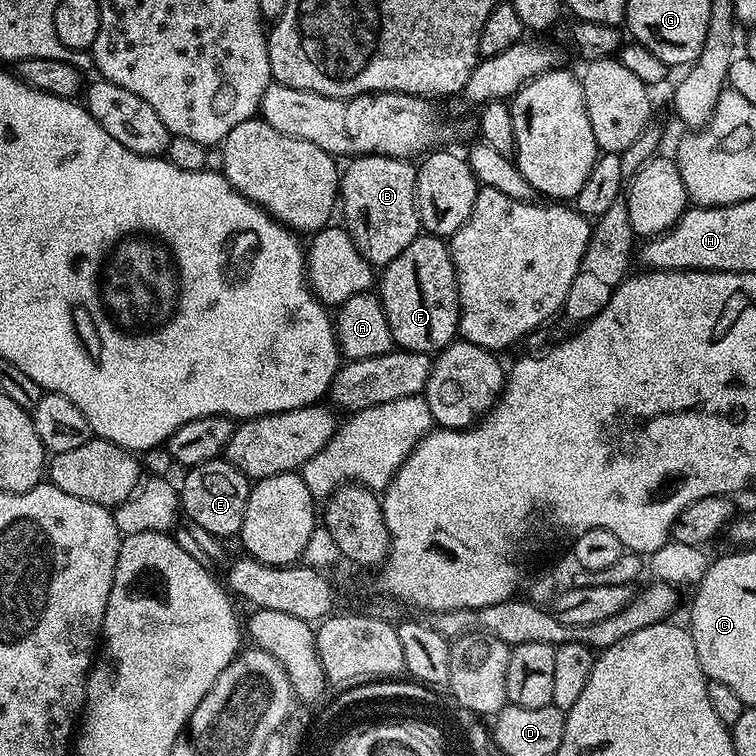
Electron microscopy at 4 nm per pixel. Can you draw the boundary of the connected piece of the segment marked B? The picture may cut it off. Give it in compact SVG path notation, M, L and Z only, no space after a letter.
M362 155L347 161L346 167L343 169L340 178L340 193L339 199L342 203L342 212L344 208L344 220L342 220L343 227L347 228L348 233L352 235L352 241L360 248L360 252L367 258L373 266L383 266L390 263L394 258L398 258L398 254L402 254L402 250L406 250L406 246L410 246L410 242L414 242L417 236L421 235L422 229L420 226L420 215L416 209L416 169L415 163L409 162L407 159L396 159L388 156L377 155Z

